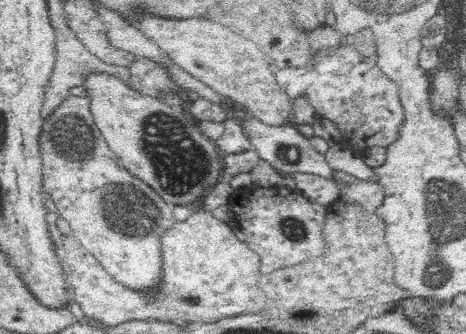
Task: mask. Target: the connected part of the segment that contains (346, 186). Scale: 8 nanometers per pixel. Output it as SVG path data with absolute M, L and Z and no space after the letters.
M333 171L333 181L339 188L337 200L345 203L357 202L369 213L375 213L384 197L384 188L379 182L367 182L345 172Z

